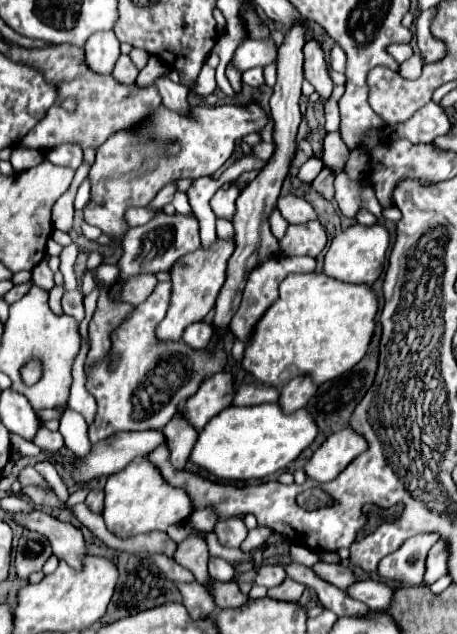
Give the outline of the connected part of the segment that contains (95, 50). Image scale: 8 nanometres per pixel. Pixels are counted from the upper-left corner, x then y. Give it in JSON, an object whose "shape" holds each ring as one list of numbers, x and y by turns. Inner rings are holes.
{"shape":[[100,31,86,41,86,61,98,73,112,73,114,61,120,53,120,41,114,31]]}

